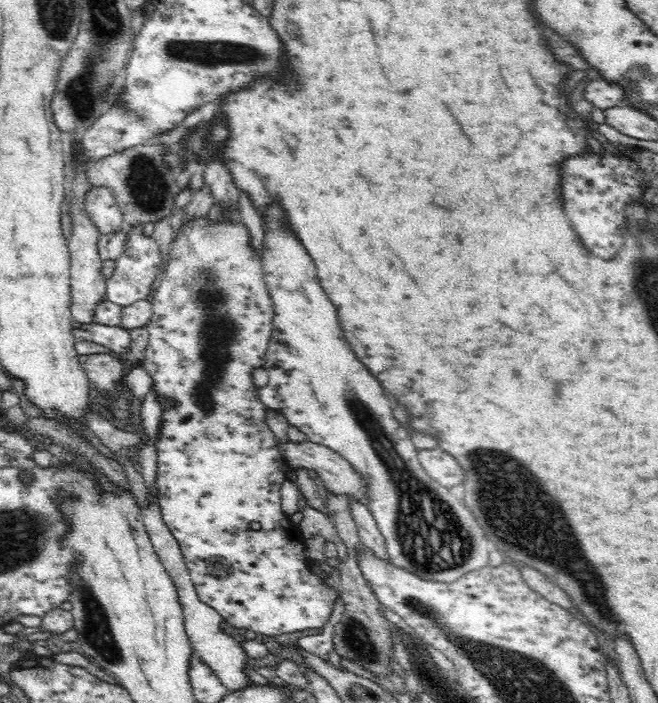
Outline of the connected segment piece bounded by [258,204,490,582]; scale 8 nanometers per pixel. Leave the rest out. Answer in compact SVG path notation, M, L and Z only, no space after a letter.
M266 204L260 210L260 217L264 229L264 248L262 254L259 254L259 262L273 315L271 336L267 342L266 356L263 357L269 382L265 388L258 389L258 399L268 410L302 431L309 442L334 449L361 473L367 484L367 508L385 538L389 562L394 566L417 573L420 578L432 582L456 582L466 571L482 568L490 560L490 548L484 532L472 516L472 510L461 499L459 492L445 486L442 488L423 470L409 427L400 426L396 422L380 380L362 366L362 362L348 346L338 324L338 312L334 304L326 300L326 294L318 284L318 276L314 276L314 264L310 264L310 256L306 254L304 246L290 234L288 224L282 222L284 212L278 206Z

